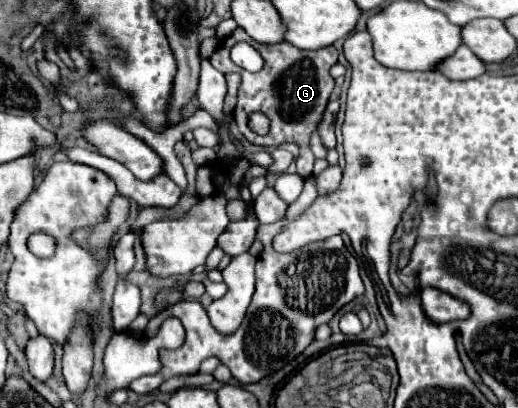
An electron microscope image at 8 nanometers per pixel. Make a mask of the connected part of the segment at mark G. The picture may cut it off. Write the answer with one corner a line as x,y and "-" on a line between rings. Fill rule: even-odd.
236,28
226,40
220,42
218,50
210,58
212,66
224,74
238,72
242,82
238,88
238,104
234,108
234,120
238,128
246,136
248,142
260,146
278,146
282,142
294,142
304,152
304,172
298,172
302,178
312,176
314,154
310,150
310,134
316,130
318,122
322,120
322,112
328,104
328,96
334,90
334,78
330,76
330,68
338,62
338,50
334,46
326,46
322,50
300,50
288,42
278,44
256,44
244,28
-
246,40
256,50
260,50
264,58
264,68
260,72
248,72
244,68
236,68
230,60
230,50
236,42
-
252,112
262,112
270,120
270,132
260,136
248,126
248,118

